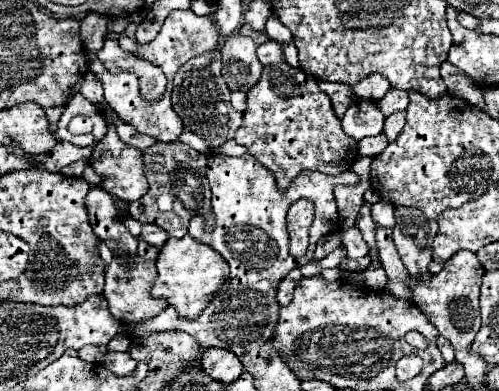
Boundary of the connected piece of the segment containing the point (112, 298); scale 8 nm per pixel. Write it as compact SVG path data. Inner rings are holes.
M137 256L133 270L125 270L123 268L123 262L115 258L107 266L107 272L105 272L105 288L103 288L103 296L107 300L109 312L119 322L141 322L141 320L153 318L159 312L163 312L167 308L165 306L165 300L151 296L151 286L153 286L155 280L157 280L157 268L155 268L155 262L153 260L143 260L143 258Z

